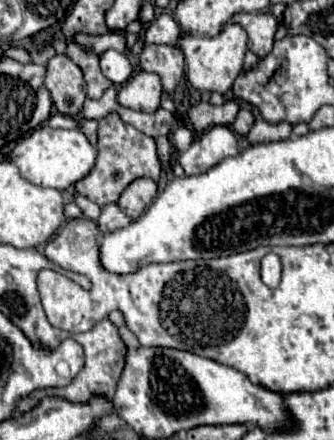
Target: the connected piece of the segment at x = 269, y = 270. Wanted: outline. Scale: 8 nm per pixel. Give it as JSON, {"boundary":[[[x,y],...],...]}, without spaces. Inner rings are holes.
{"boundary":[[[270,253],[262,259],[262,281],[268,285],[268,287],[278,287],[280,283],[280,273],[282,273],[282,265],[280,265],[280,259],[278,255]]]}

